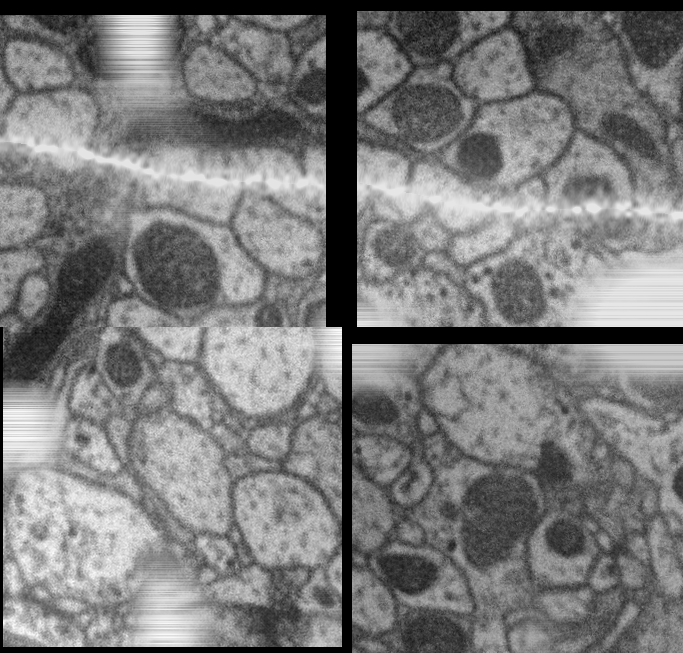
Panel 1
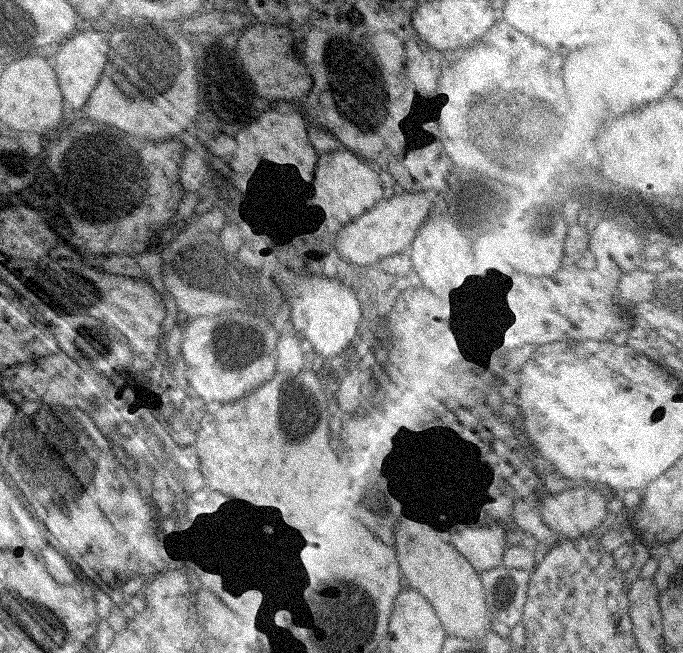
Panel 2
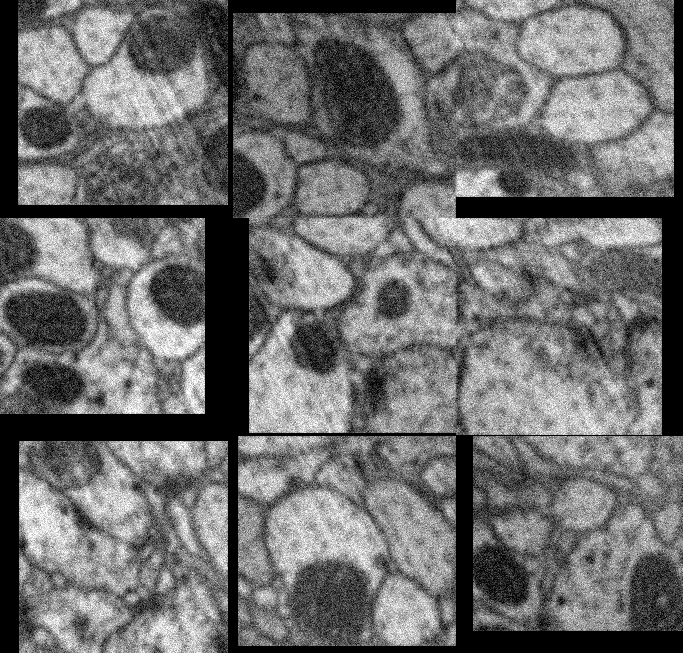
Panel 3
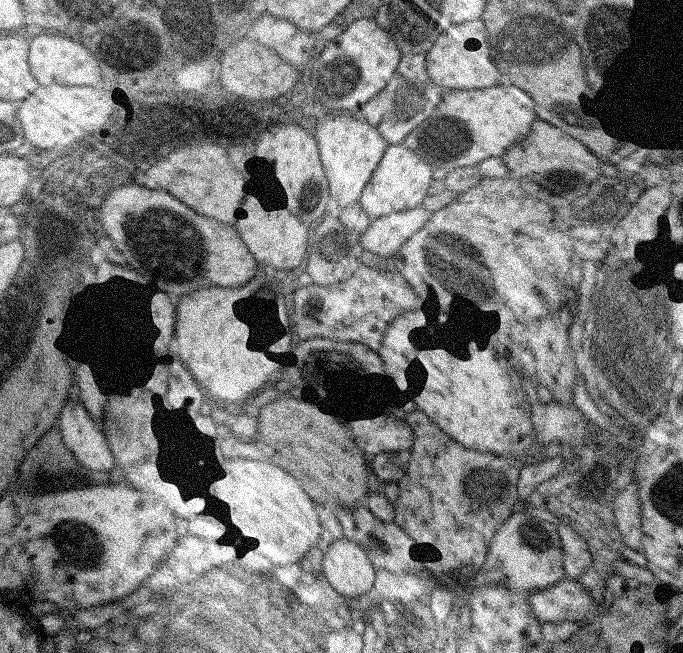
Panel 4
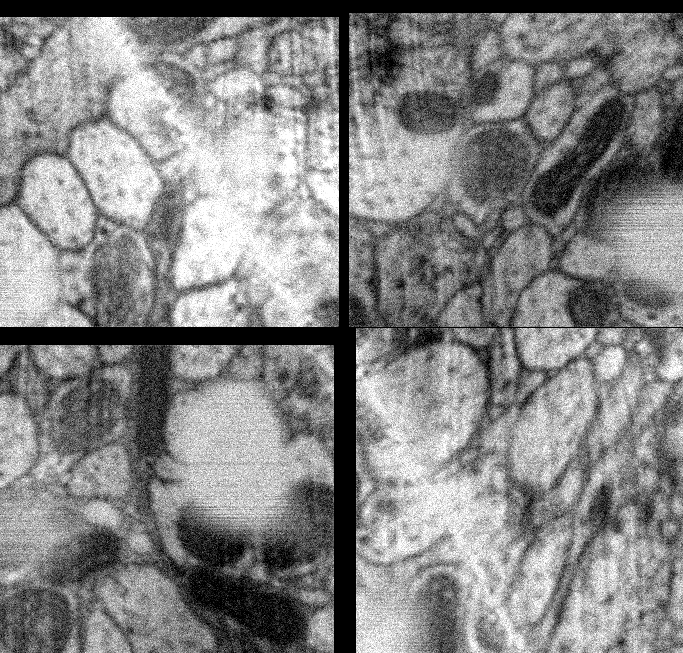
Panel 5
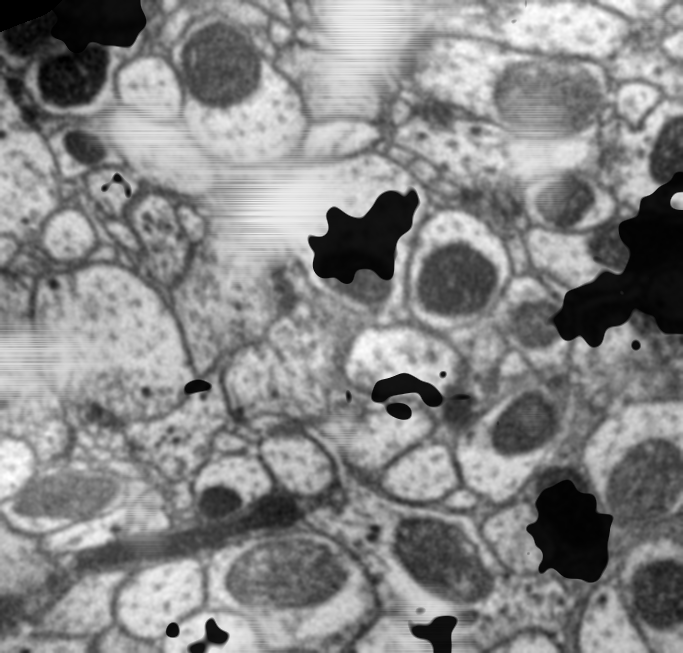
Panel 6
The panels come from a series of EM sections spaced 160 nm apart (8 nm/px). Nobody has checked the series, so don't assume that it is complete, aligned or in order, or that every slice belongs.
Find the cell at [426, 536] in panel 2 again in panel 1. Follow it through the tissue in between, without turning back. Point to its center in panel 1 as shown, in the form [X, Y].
[363, 514]

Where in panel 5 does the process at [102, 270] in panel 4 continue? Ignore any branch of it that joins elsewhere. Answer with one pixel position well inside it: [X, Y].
[399, 522]

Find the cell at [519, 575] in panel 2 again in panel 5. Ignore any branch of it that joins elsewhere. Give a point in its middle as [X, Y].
[553, 192]

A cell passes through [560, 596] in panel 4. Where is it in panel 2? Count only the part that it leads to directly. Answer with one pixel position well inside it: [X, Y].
[485, 548]

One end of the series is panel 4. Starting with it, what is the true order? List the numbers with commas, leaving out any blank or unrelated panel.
4, 1, 5, 3, 6, 2

